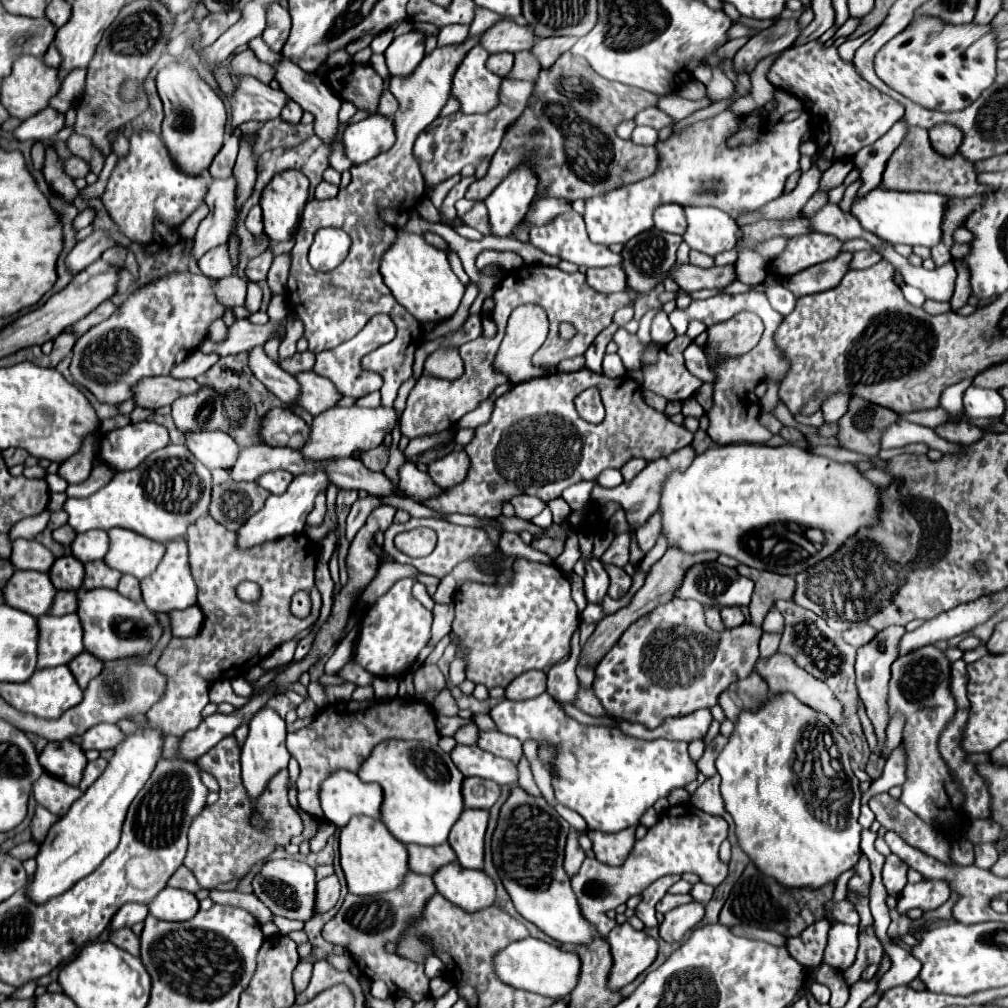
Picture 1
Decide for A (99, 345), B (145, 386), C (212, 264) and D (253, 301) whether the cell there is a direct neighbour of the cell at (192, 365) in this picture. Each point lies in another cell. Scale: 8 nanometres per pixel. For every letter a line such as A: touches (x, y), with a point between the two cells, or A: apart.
A: touches (182, 360)
B: touches (181, 378)
C: apart
D: apart

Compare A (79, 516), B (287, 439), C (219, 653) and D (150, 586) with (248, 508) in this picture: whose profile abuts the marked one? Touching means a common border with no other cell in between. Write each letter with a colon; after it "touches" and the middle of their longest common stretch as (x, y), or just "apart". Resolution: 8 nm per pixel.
A: touches (209, 499)
B: apart
C: touches (221, 523)
D: apart

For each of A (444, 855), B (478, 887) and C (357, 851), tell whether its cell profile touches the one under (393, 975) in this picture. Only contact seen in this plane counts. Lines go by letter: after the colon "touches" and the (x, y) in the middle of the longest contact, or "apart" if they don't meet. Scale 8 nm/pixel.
A: touches (420, 873)
B: touches (434, 883)
C: touches (381, 893)

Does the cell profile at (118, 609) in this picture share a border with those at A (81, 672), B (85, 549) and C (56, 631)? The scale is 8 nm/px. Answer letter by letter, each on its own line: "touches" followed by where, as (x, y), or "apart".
A: touches (95, 656)
B: apart
C: touches (82, 630)

